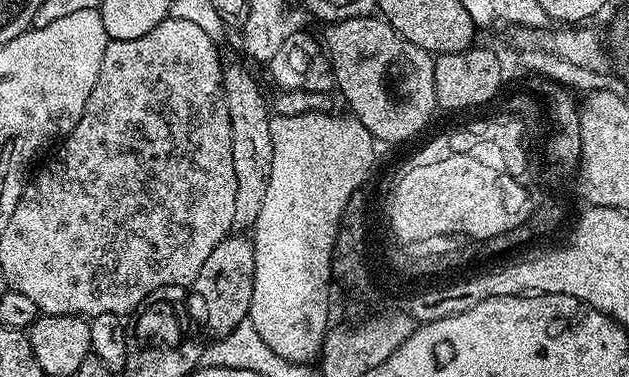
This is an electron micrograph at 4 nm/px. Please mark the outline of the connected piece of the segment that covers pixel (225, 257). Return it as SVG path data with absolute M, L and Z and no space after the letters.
M230 234L218 242L190 288L200 299L200 304L190 308L191 315L196 315L208 327L209 337L230 334L240 322L248 319L250 298L254 298L254 246L251 239L244 234Z

